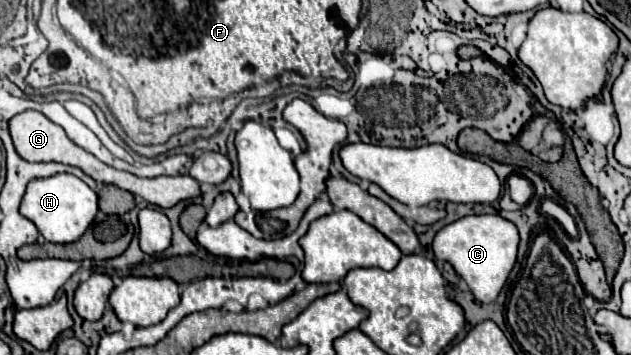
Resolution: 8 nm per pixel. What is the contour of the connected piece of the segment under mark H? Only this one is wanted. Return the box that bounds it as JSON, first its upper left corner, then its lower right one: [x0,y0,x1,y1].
[20,173,98,243]

